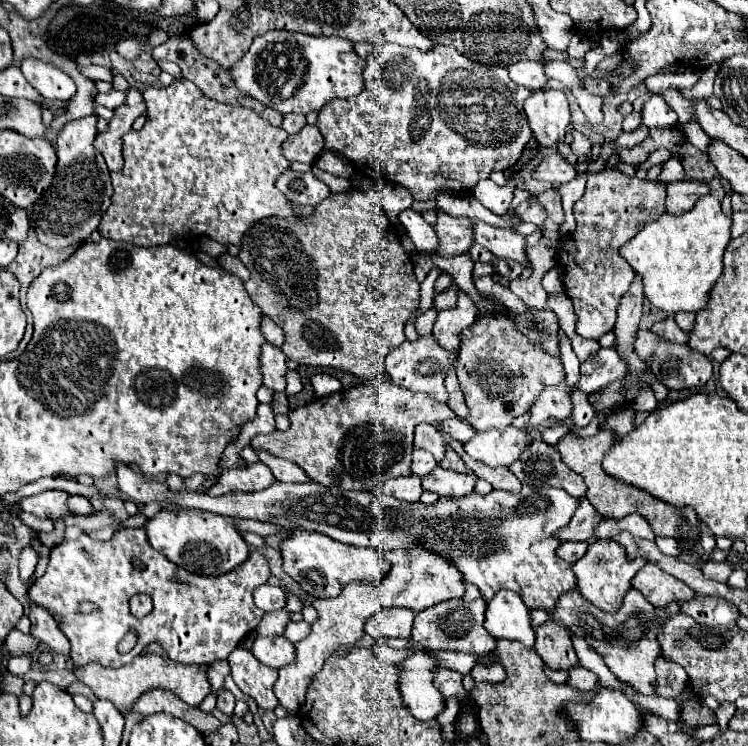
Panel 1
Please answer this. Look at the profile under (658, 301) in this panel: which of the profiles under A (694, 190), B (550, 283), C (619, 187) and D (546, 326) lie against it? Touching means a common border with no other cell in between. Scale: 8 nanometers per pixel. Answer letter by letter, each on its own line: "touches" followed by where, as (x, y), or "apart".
A: touches (687, 209)
B: apart
C: touches (630, 239)
D: apart

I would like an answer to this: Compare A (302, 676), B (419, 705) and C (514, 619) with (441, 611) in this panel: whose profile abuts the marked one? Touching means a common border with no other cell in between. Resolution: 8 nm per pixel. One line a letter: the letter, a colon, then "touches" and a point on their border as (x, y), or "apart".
A: touches (438, 603)
B: touches (420, 646)
C: touches (484, 620)

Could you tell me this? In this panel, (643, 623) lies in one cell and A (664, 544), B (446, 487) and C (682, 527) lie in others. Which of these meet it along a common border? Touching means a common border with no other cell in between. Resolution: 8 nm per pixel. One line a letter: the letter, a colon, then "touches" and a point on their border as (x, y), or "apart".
A: apart
B: apart
C: apart

